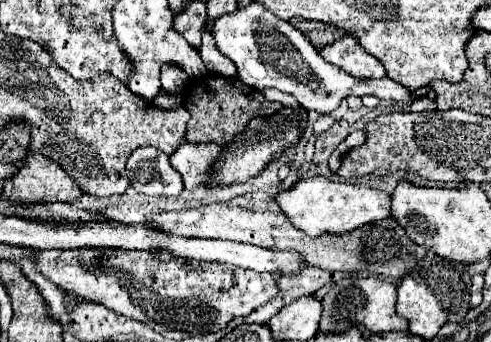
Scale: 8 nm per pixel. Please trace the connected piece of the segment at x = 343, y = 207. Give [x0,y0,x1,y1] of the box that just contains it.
[275,176,391,238]

